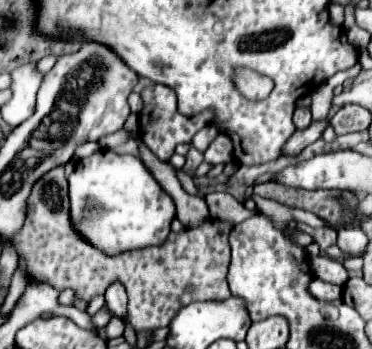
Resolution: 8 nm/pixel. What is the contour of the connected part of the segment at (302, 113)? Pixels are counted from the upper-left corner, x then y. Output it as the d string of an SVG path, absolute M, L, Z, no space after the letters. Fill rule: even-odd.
M296 108L294 118L292 118L296 130L304 130L310 126L310 108Z

